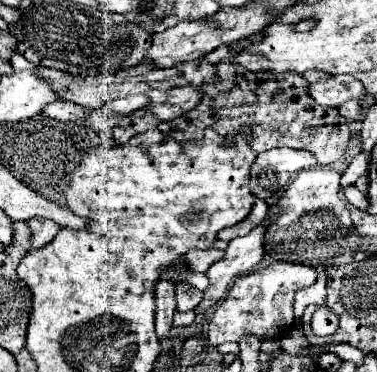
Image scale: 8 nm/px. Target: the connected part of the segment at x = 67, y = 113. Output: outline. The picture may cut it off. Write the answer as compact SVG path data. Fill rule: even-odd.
M54 100L54 102L50 102L42 108L44 116L56 118L56 120L62 120L62 122L68 122L68 124L82 118L84 112L86 112L86 108L82 108L78 104L72 104L72 102L62 102L62 100Z

